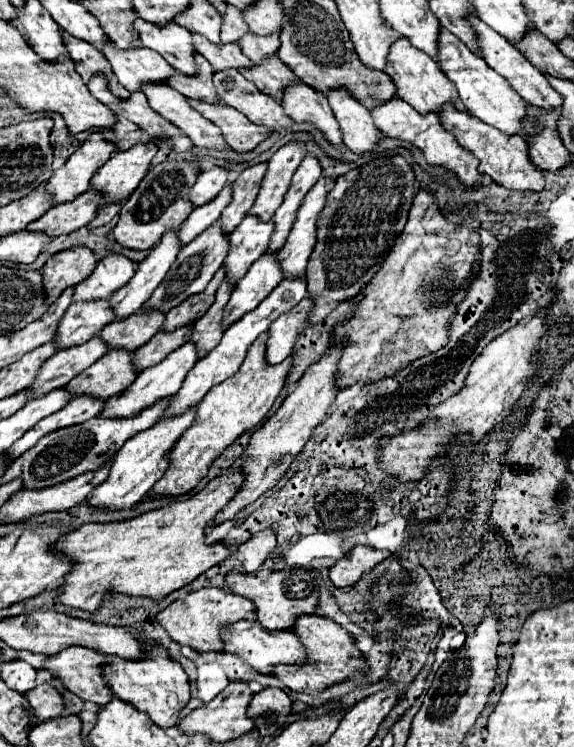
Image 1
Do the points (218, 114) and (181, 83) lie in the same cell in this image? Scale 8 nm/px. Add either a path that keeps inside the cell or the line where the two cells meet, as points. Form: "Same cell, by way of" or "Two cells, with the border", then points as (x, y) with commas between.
Two cells, with the border (187, 99), (205, 101), (211, 104), (223, 104)

